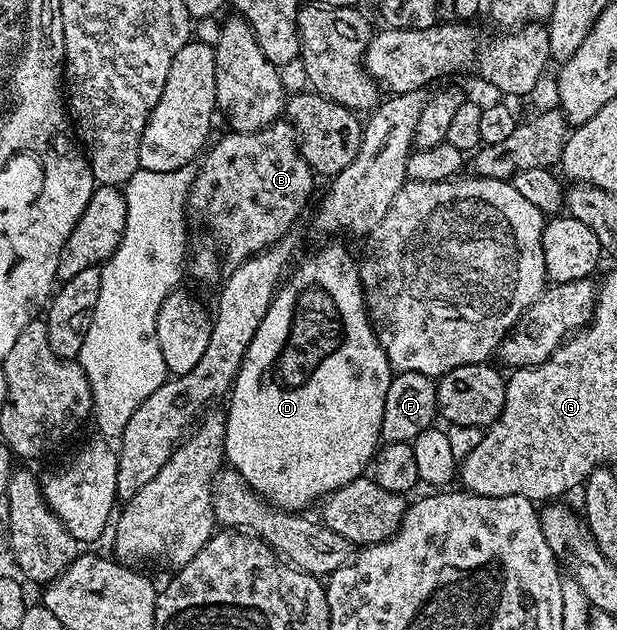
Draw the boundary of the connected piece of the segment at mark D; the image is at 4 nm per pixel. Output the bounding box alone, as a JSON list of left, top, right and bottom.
[224,241,394,513]

